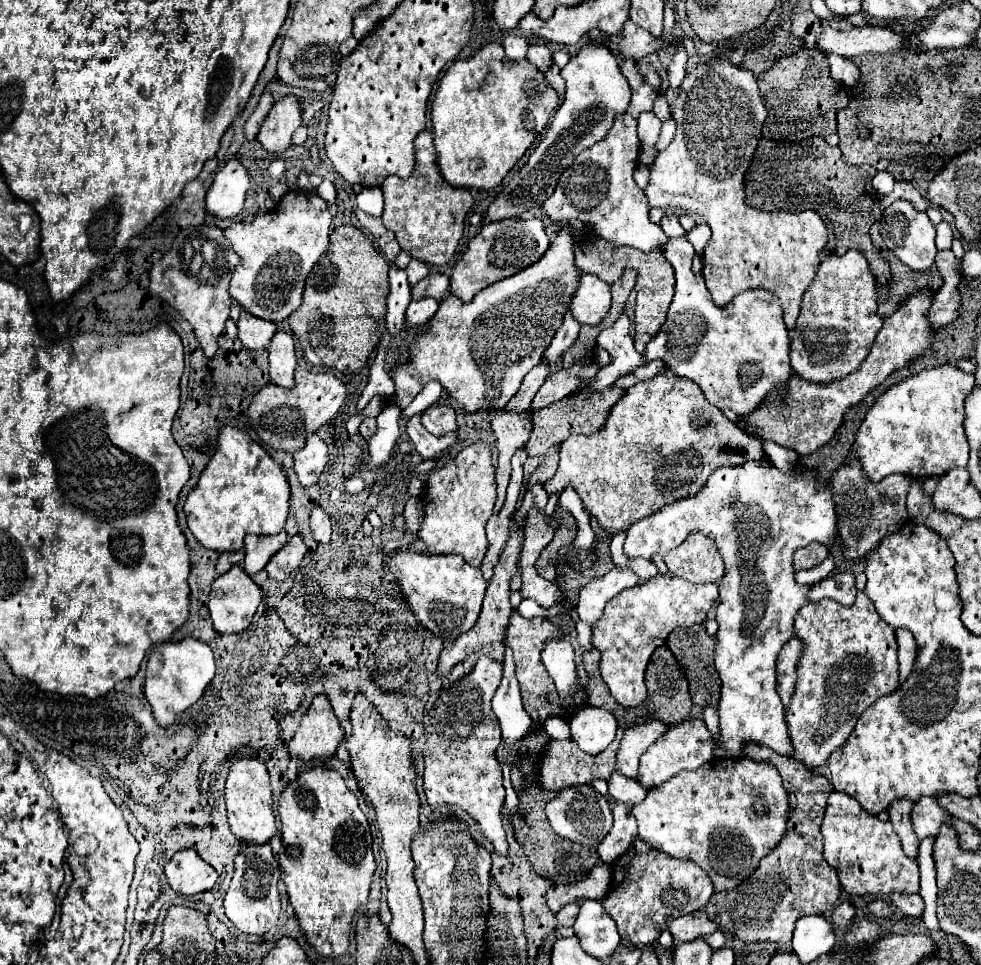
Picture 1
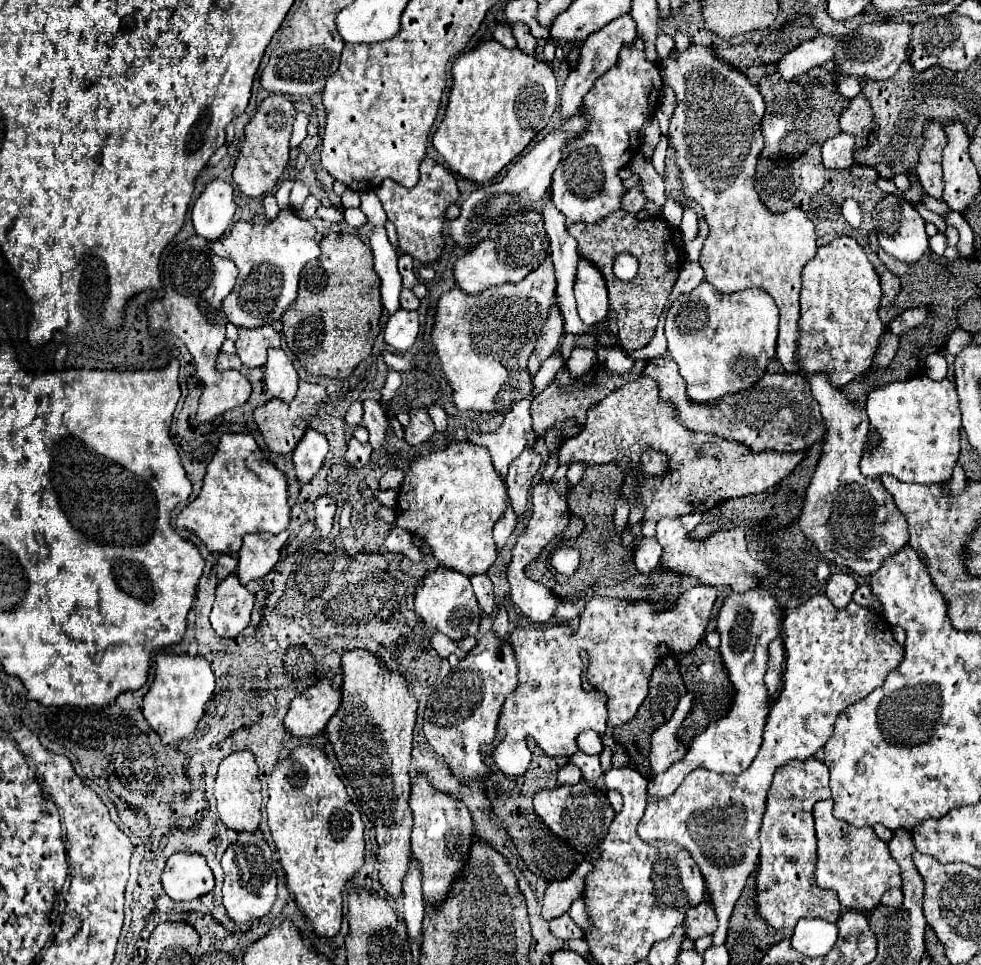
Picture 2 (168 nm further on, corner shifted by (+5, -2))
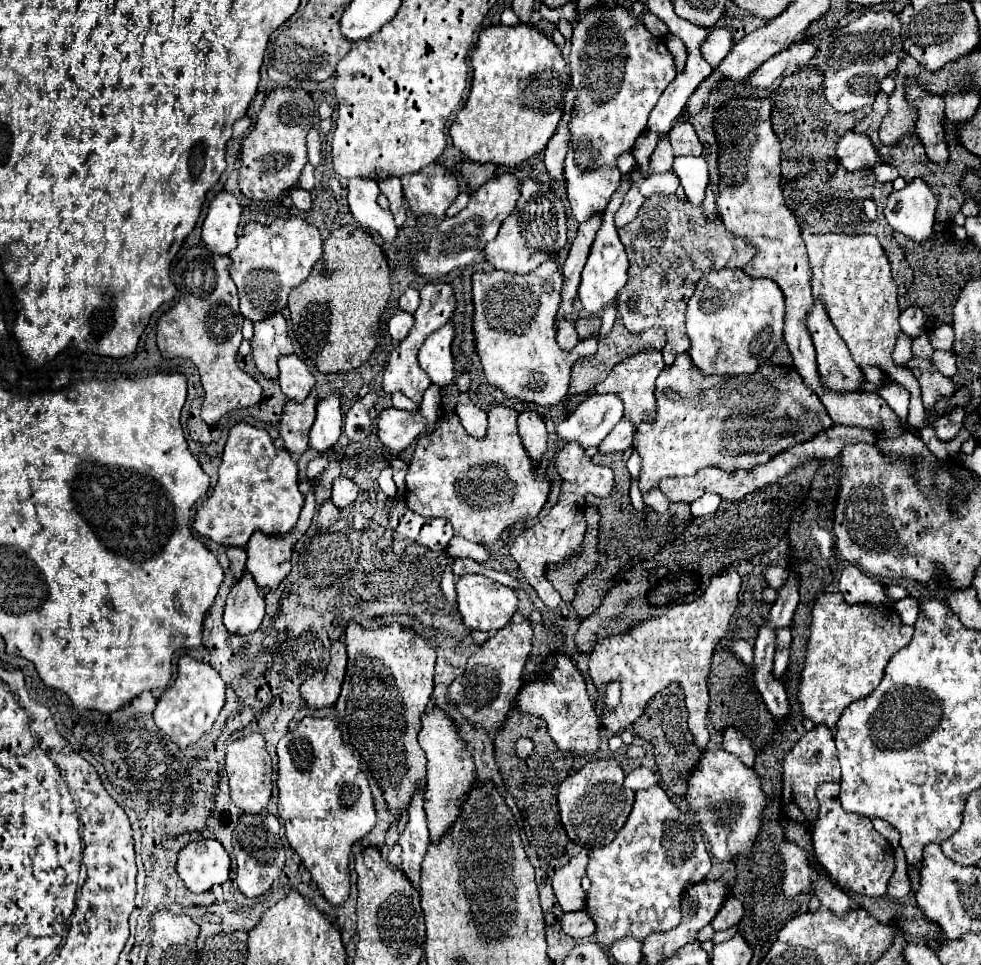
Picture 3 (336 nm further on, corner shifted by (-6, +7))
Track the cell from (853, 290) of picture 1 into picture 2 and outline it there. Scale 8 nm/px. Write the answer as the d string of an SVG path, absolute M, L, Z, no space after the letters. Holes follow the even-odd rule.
M839 237L829 245L817 249L817 255L803 267L801 289L801 337L799 337L799 367L803 373L827 373L835 387L847 385L857 375L865 373L873 365L873 357L879 349L879 339L887 331L887 325L879 319L877 309L881 301L879 275L875 273L867 253L853 237Z

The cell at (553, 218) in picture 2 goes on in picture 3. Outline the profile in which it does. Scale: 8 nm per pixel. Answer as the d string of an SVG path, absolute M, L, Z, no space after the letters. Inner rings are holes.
M568 110L562 116L554 136L550 138L550 142L544 150L544 166L546 166L546 170L552 178L552 188L554 190L564 186L564 158L566 158L568 144L570 144L570 128L568 128L570 120L572 120L572 110Z

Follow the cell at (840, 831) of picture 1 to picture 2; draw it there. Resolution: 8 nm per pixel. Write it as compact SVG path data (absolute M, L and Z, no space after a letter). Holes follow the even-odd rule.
M819 801L813 809L817 829L817 863L815 883L823 889L833 889L839 903L851 911L873 911L881 895L891 887L901 887L899 865L891 857L889 847L881 841L871 827L851 827L833 817L833 801Z

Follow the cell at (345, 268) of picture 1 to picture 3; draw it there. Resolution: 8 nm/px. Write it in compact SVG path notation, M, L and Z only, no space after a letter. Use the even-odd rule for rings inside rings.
M340 226L324 240L324 256L288 300L294 334L322 374L362 366L380 342L380 318L390 296L390 268L370 232Z

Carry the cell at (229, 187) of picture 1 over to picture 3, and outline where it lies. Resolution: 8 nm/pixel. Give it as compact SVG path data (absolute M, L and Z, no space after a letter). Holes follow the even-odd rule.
M220 190L214 196L214 200L208 206L208 216L204 220L204 226L202 226L202 240L204 240L206 248L210 248L210 252L230 254L236 248L236 230L240 224L240 214L242 214L242 208L240 208L240 202L234 196L234 192Z

